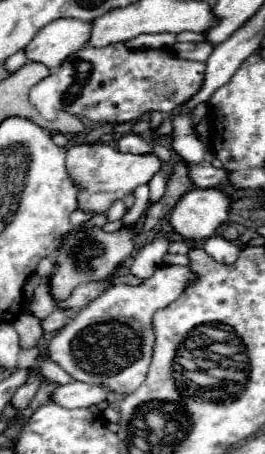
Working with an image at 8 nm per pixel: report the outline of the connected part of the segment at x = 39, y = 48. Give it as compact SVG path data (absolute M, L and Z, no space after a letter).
M56 19L42 27L34 39L24 47L26 59L56 69L64 57L82 49L88 41L90 23L76 19Z

